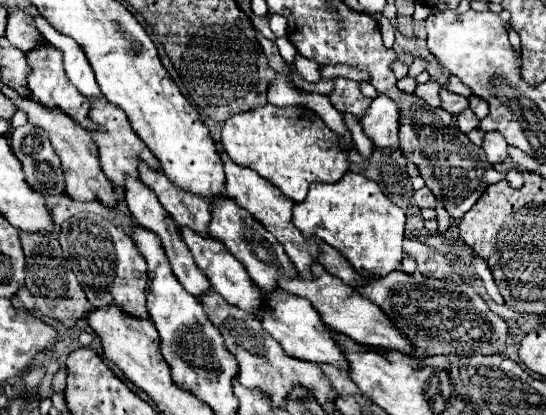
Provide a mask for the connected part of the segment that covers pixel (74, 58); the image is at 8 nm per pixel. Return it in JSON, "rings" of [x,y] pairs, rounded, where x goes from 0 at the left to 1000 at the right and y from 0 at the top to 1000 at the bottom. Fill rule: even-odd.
{"rings":[[[66,39],[66,67],[73,67],[77,87],[84,87],[88,101],[114,125],[121,178],[125,178],[128,198],[143,212],[143,222],[158,236],[179,236],[183,212],[172,193],[172,173],[168,173],[150,116],[132,92],[121,92],[106,72],[99,72],[77,39]]]}

